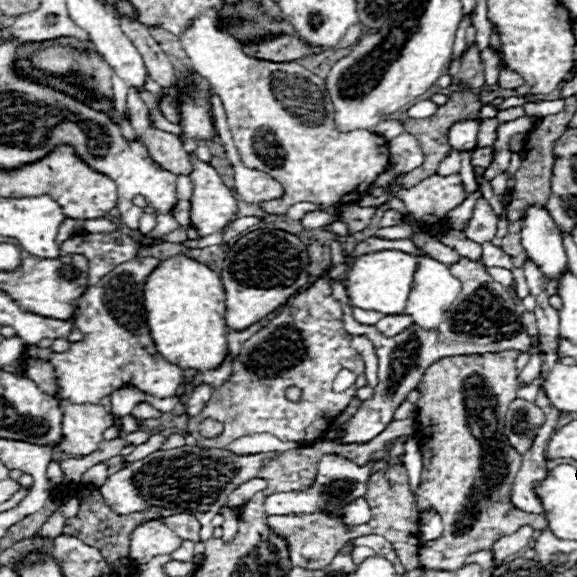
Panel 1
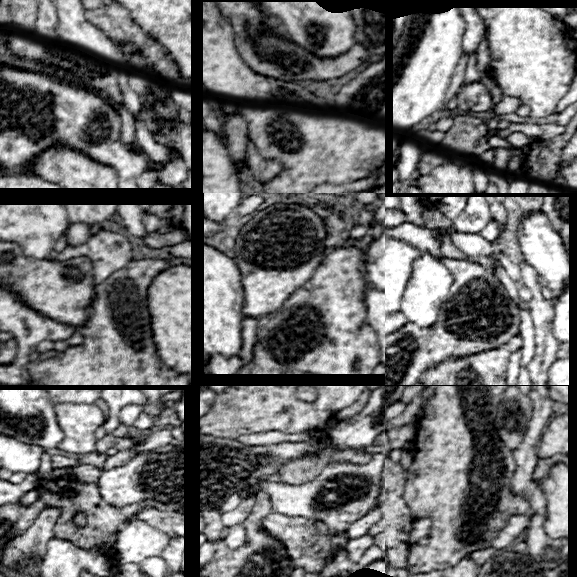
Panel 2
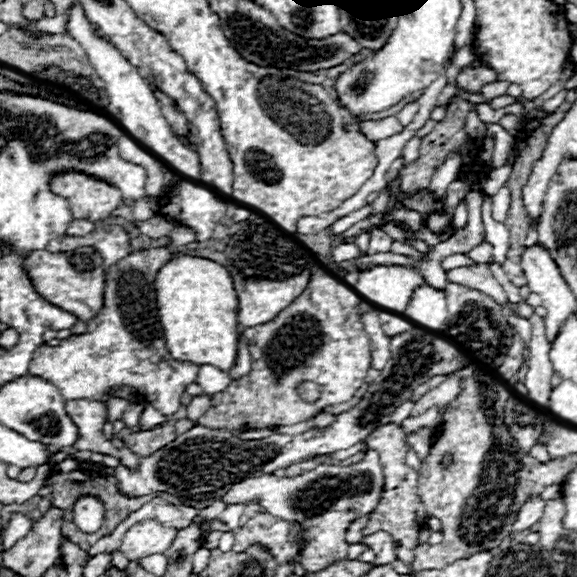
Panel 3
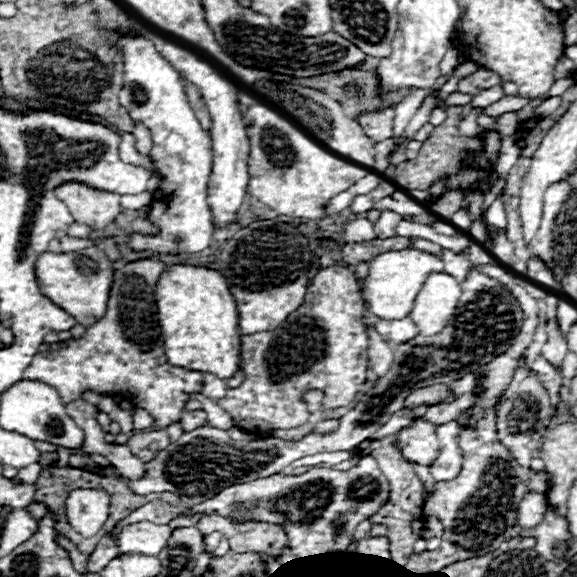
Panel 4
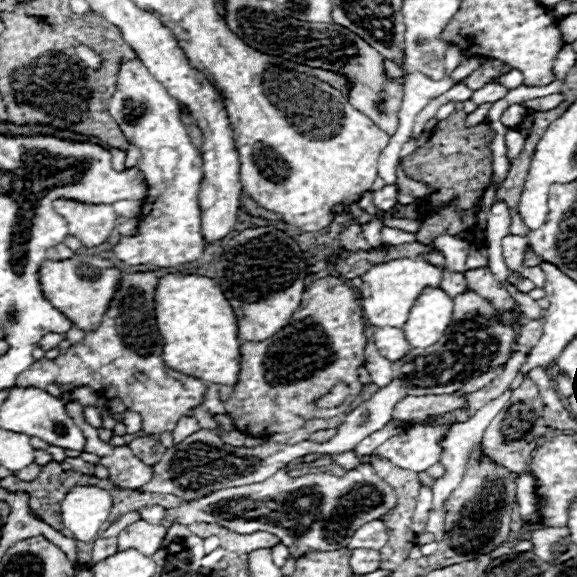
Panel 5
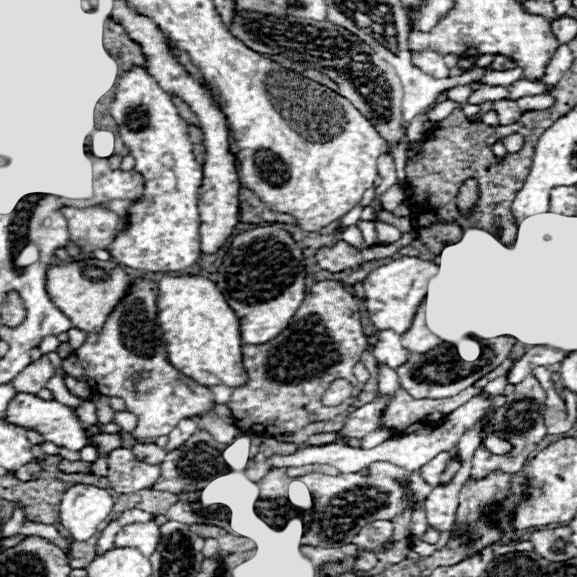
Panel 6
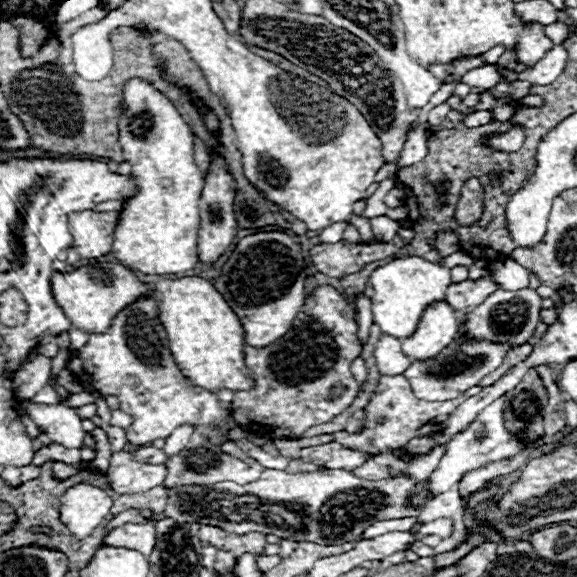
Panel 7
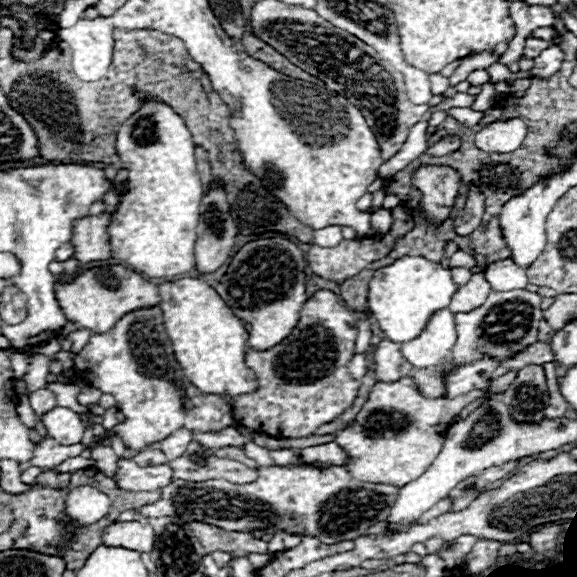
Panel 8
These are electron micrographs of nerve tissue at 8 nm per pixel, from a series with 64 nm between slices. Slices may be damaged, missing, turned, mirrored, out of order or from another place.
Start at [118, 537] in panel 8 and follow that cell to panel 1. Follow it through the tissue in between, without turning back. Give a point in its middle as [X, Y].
[155, 538]

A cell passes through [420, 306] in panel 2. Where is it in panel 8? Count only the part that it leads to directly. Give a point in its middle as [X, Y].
[438, 337]

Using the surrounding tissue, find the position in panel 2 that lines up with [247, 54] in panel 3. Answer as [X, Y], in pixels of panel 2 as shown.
[257, 64]

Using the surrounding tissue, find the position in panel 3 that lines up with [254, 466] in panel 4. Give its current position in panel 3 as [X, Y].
[255, 464]

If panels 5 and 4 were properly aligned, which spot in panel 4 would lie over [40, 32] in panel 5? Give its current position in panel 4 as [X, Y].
[48, 21]

